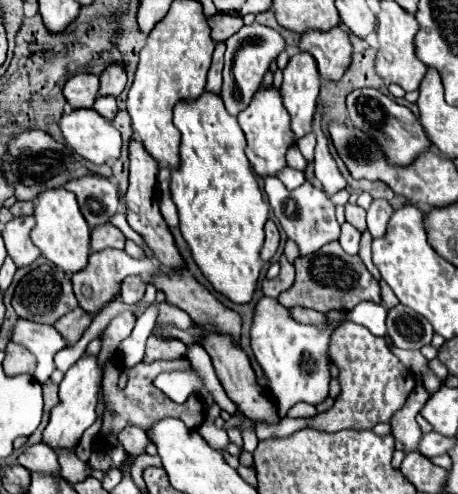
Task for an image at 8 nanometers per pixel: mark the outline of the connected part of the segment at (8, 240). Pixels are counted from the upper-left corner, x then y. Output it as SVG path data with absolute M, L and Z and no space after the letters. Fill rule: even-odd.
M16 217L8 221L2 229L6 251L14 259L16 267L28 267L40 257L40 249L30 239L32 227L34 217Z

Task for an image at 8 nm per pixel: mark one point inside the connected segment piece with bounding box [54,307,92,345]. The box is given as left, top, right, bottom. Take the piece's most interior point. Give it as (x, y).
(72, 325)

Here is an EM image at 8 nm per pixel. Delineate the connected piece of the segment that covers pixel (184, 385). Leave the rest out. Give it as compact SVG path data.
M192 367L186 371L160 373L154 379L154 383L162 393L166 393L166 397L170 397L176 403L184 403L188 397L198 397L204 405L204 411L208 411L210 405L214 403L214 397L206 391L204 381Z

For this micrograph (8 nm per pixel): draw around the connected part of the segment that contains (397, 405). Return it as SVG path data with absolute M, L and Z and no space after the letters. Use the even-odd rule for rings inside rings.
M352 321L342 323L334 331L332 337L334 339L330 345L330 349L332 349L330 357L332 357L334 365L340 369L338 381L342 387L338 399L334 401L334 407L308 421L286 417L286 419L280 419L280 423L276 423L276 425L254 423L254 433L260 441L288 437L304 427L312 427L312 429L328 431L328 433L336 433L342 429L372 429L378 423L388 423L392 419L392 415L404 407L410 391L416 385L416 377L388 349L384 337L376 337L366 327L356 325Z

